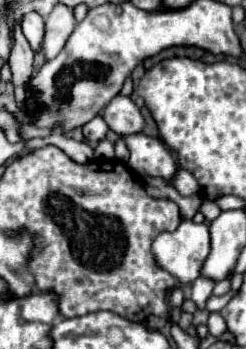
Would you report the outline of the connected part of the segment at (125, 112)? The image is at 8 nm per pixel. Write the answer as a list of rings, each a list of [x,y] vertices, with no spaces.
[[[117,95],[101,115],[105,115],[105,121],[117,135],[135,135],[145,127],[145,119],[139,107],[123,95]]]

